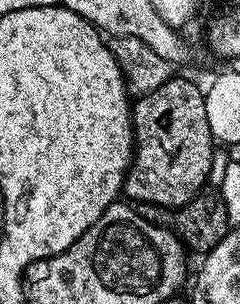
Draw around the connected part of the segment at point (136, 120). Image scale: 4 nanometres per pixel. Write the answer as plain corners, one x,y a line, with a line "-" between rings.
173,76
166,84
162,84
162,88
139,95
131,103
131,108
134,153
132,165
124,176
123,197
133,203
149,202
152,206
168,206
167,208
185,206
190,199
207,187
204,185
212,174
214,139
210,132
210,124
206,121
204,92
187,77

